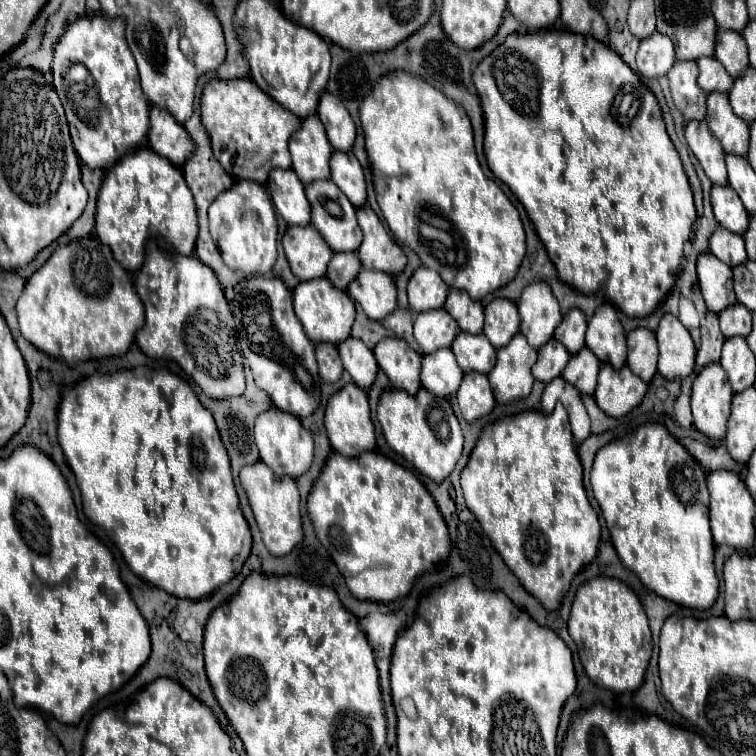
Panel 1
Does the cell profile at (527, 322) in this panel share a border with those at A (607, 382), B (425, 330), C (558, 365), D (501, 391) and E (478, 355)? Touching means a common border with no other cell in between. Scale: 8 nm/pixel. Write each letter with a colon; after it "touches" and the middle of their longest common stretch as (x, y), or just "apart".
A: apart
B: apart
C: touches (545, 344)
D: touches (528, 341)
E: apart

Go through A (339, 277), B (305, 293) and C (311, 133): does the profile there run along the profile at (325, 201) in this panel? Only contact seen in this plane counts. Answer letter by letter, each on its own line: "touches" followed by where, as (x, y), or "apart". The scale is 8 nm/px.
A: touches (345, 251)
B: apart
C: touches (317, 180)

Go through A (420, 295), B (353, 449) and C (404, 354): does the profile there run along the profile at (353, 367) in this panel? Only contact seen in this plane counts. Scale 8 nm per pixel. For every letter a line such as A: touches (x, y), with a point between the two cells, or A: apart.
A: apart
B: touches (358, 385)
C: touches (375, 359)

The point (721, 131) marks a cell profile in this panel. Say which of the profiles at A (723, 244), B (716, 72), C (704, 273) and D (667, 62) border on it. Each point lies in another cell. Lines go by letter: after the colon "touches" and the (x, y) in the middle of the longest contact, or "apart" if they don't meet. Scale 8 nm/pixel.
A: apart
B: touches (718, 92)
C: apart
D: apart

